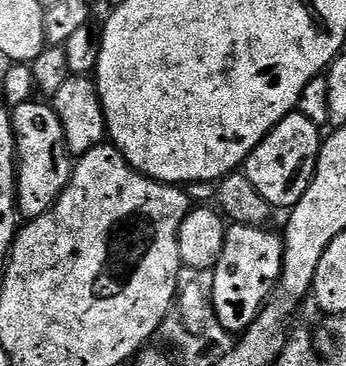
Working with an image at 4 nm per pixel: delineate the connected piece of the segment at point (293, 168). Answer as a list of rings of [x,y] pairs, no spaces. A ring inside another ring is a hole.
[[[298,110],[294,111],[282,118],[282,122],[278,122],[278,126],[274,126],[274,130],[270,130],[270,134],[266,134],[266,138],[262,138],[262,142],[258,142],[258,146],[254,146],[252,153],[244,159],[244,176],[250,178],[254,190],[258,190],[258,194],[262,194],[273,209],[291,210],[302,194],[306,194],[318,166],[322,143],[320,132],[321,125],[310,122],[310,118]]]

